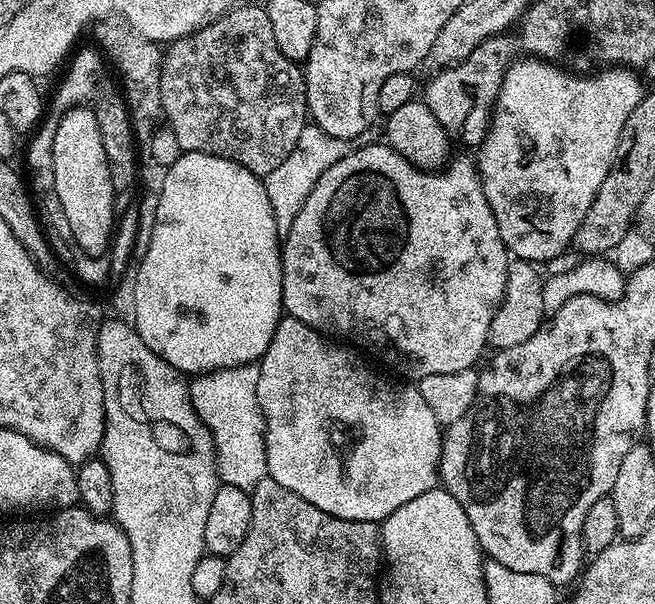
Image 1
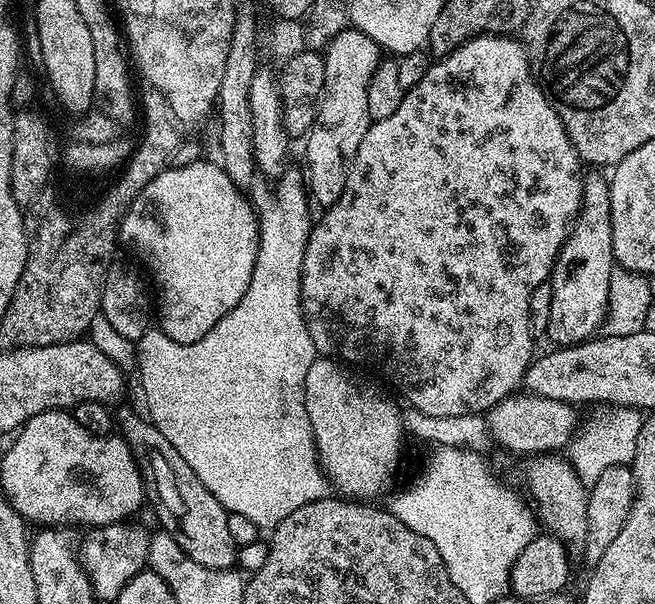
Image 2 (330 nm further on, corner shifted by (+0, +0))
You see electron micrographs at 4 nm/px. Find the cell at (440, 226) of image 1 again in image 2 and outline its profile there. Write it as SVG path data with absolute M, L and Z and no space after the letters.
M503 34L474 36L465 44L459 44L453 52L429 63L422 82L405 91L398 110L390 118L373 120L368 125L362 146L358 146L358 154L354 154L342 198L338 198L338 202L323 213L321 220L317 219L313 223L308 233L308 245L302 258L300 305L317 353L324 358L339 358L352 366L365 364L381 372L409 400L407 403L422 414L484 414L498 402L513 395L523 385L528 365L534 359L531 295L551 277L564 239L568 237L580 214L580 205L584 203L586 176L580 173L580 168L580 155L576 153L568 131L550 106L541 81L534 75L530 57L519 39Z

